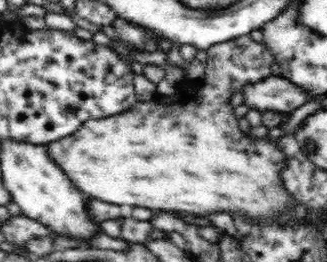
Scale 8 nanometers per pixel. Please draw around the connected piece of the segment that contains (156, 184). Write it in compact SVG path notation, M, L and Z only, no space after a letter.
M249 34L236 37L235 39L212 45L207 51L207 61L205 66L204 80L201 83L201 87L198 90L191 88L187 85L187 81L184 79L180 82L176 92L168 97L156 97L149 101L136 102L126 110L123 110L118 114L110 114L107 117L91 118L88 119L83 125L80 125L71 135L67 137L59 138L57 141L52 141L47 144L47 149L50 150L50 156L58 162L58 166L63 169L63 172L70 177L73 185L77 189L83 192L86 196L91 198L97 198L107 203L115 205L133 205L133 207L147 207L147 209L163 209L163 211L185 211L185 213L193 213L197 217L205 217L209 213L229 213L229 215L245 215L251 223L267 223L267 221L276 221L280 225L285 223L293 223L297 225L297 221L305 219L307 221L307 209L303 207L303 204L297 205L297 199L291 195L289 191L285 191L283 187L283 181L281 181L281 171L285 169L285 163L287 163L287 157L285 152L281 150L281 147L277 145L277 139L269 139L269 137L263 137L263 139L255 139L251 141L247 133L243 133L239 129L239 119L235 115L235 108L231 104L231 95L234 92L240 91L247 85L247 83L257 83L266 77L272 75L271 67L276 61L273 55L270 53L268 47L263 43L255 42L251 39Z

